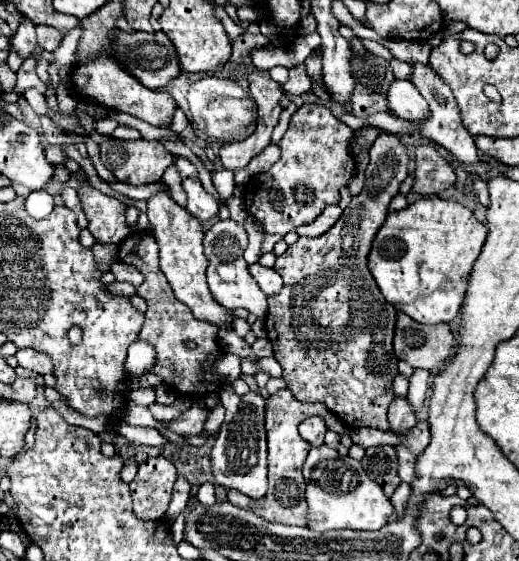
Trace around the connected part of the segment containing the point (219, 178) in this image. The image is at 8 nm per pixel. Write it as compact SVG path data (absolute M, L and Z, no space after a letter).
M217 170L217 172L213 172L213 184L217 188L219 200L223 200L223 204L225 204L231 198L233 188L235 188L233 172L229 172L229 170Z

